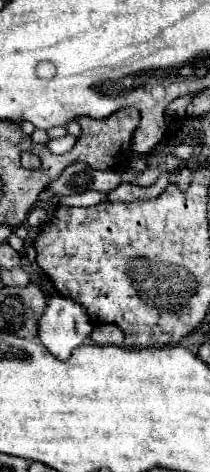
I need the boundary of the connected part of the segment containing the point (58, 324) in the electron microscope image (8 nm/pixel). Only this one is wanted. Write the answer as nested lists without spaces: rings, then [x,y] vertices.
[[[52,296],[44,314],[38,318],[38,338],[48,352],[60,360],[68,360],[72,350],[88,340],[92,322],[84,308],[64,296]]]

